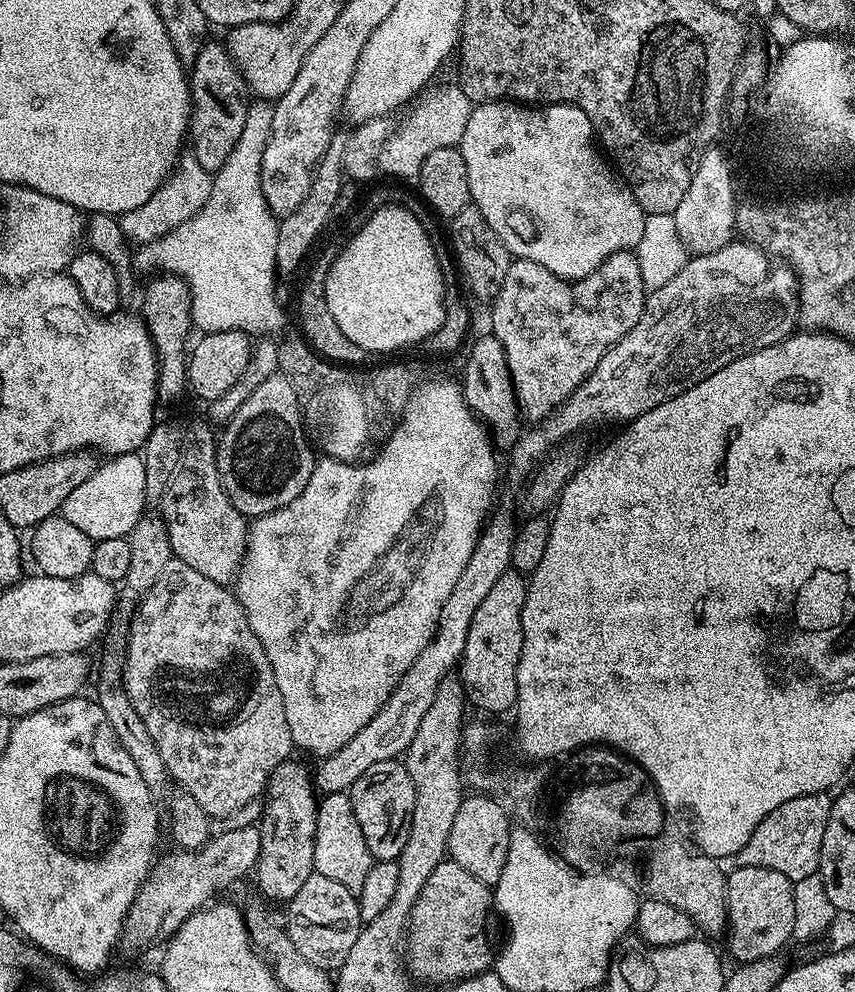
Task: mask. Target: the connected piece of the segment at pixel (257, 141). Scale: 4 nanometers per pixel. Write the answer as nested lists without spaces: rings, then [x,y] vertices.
[[[253,99],[246,110],[246,127],[238,137],[234,154],[230,154],[226,166],[213,175],[212,193],[205,205],[188,221],[175,226],[156,241],[139,245],[134,252],[134,264],[139,271],[141,268],[150,272],[148,274],[171,274],[184,280],[191,292],[192,323],[204,334],[222,330],[276,334],[285,327],[284,312],[276,301],[276,251],[280,225],[262,194],[262,154],[266,154],[266,142],[270,142],[270,126],[274,126],[273,105],[267,100]]]

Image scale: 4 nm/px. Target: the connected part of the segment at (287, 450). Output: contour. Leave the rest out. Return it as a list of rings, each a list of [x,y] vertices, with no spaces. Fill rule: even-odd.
[[[279,374],[266,378],[242,402],[238,414],[223,425],[216,441],[216,465],[222,486],[230,502],[246,518],[265,516],[294,502],[306,490],[317,459],[304,426],[298,394],[292,383]]]

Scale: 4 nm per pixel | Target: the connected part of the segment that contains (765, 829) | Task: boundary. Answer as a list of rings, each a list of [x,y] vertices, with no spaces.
[[[819,792],[802,794],[798,798],[790,798],[790,802],[782,802],[778,810],[770,810],[770,814],[758,822],[754,834],[750,834],[750,842],[746,842],[746,846],[742,846],[734,857],[735,863],[778,870],[778,874],[786,874],[786,878],[794,882],[816,874],[822,854],[822,834],[826,834],[832,801],[833,797],[828,792]]]

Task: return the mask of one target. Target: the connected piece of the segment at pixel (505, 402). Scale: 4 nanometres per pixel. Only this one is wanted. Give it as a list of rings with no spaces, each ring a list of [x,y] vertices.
[[[485,334],[473,342],[472,349],[464,360],[462,387],[469,410],[488,429],[493,445],[500,450],[512,449],[522,431],[522,413],[516,402],[516,391],[512,385],[510,370],[506,366],[502,342],[498,342],[496,336]]]

